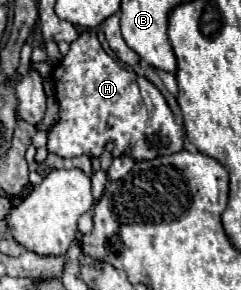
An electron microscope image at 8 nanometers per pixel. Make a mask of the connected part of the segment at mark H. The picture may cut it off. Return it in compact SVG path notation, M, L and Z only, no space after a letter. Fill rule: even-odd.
M84 32L78 36L78 40L70 44L70 52L54 68L54 86L56 86L56 98L60 104L60 120L48 132L48 152L50 154L58 154L62 158L76 158L76 156L86 154L94 158L104 152L108 142L114 144L114 150L112 150L114 156L130 154L134 160L152 160L156 156L174 154L182 150L184 130L174 122L174 116L164 96L160 94L160 90L144 76L138 76L136 72L120 68L120 64L114 62L102 50L94 32Z

